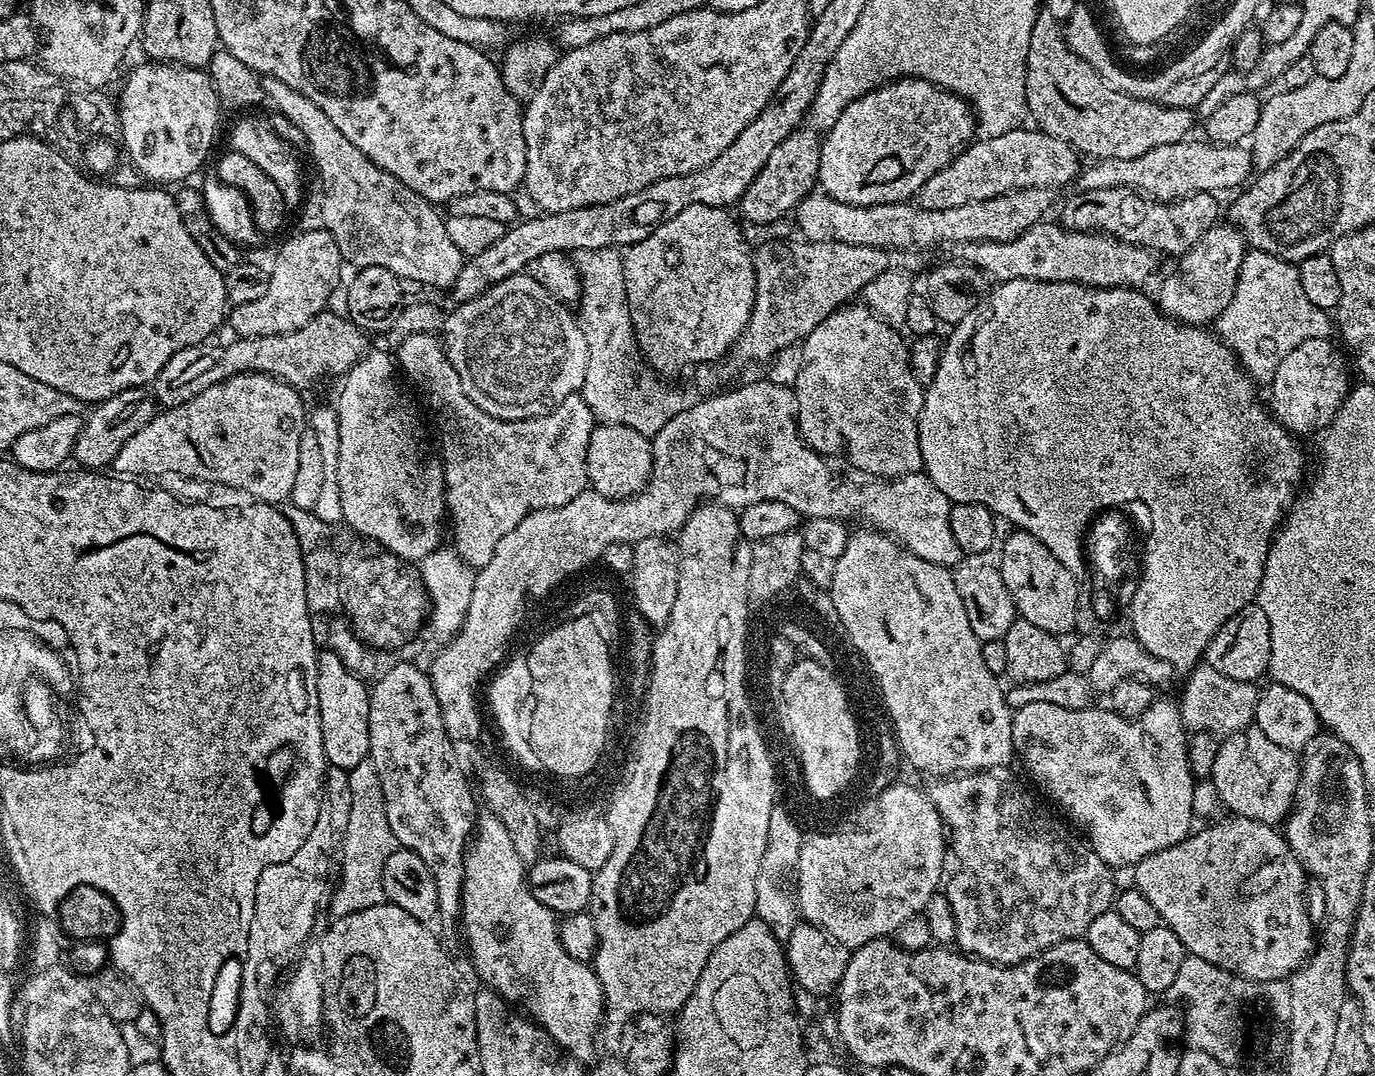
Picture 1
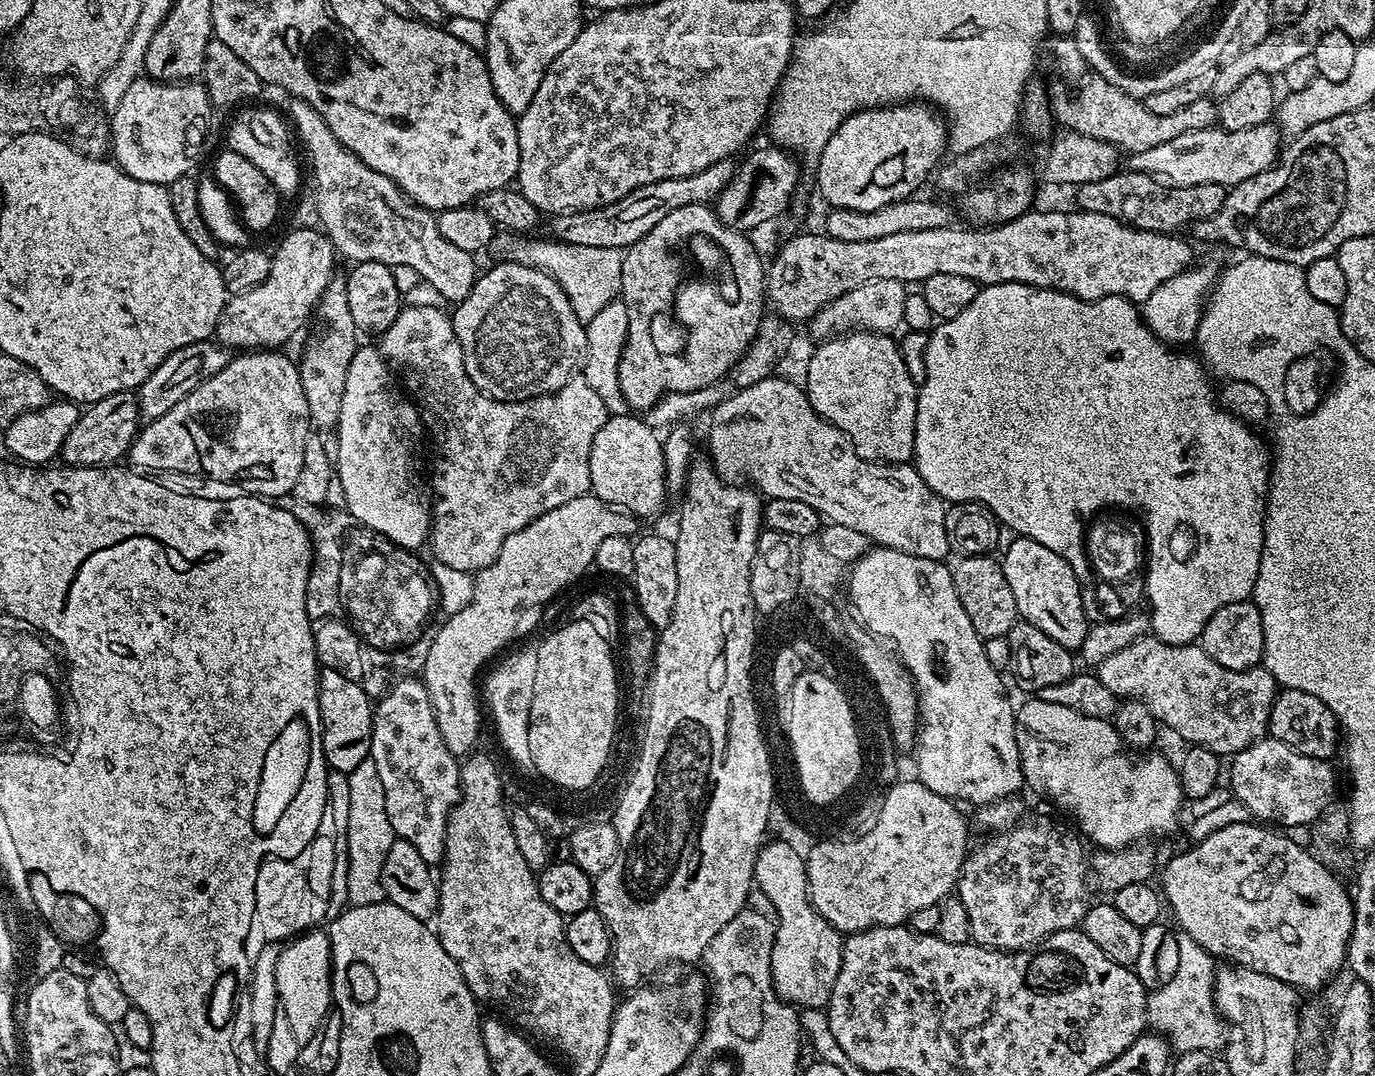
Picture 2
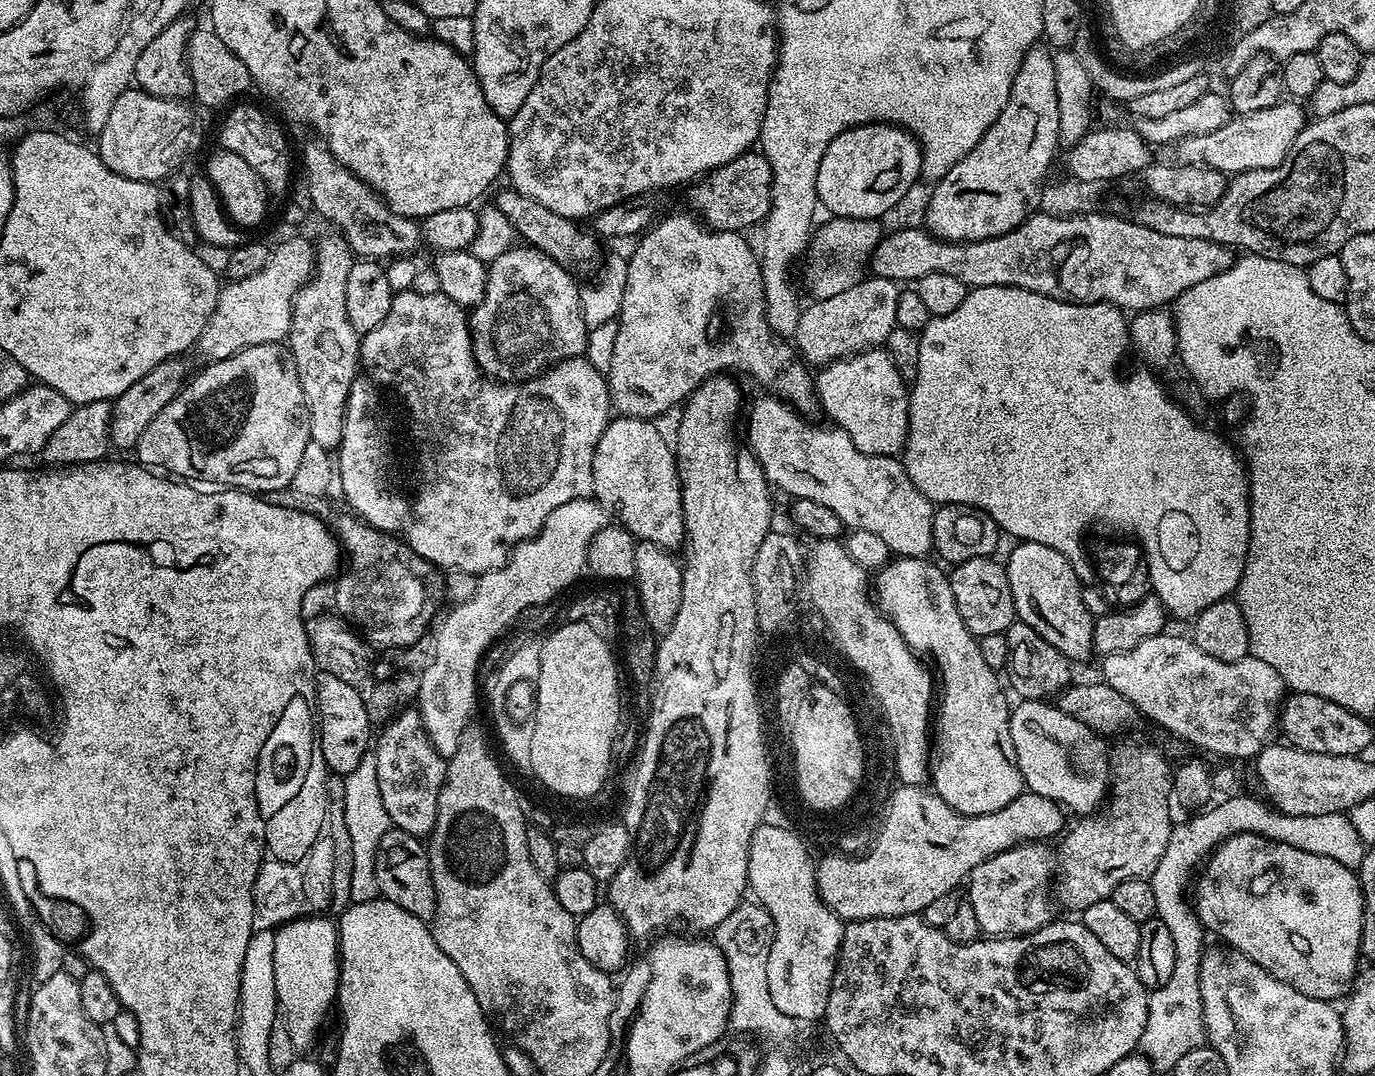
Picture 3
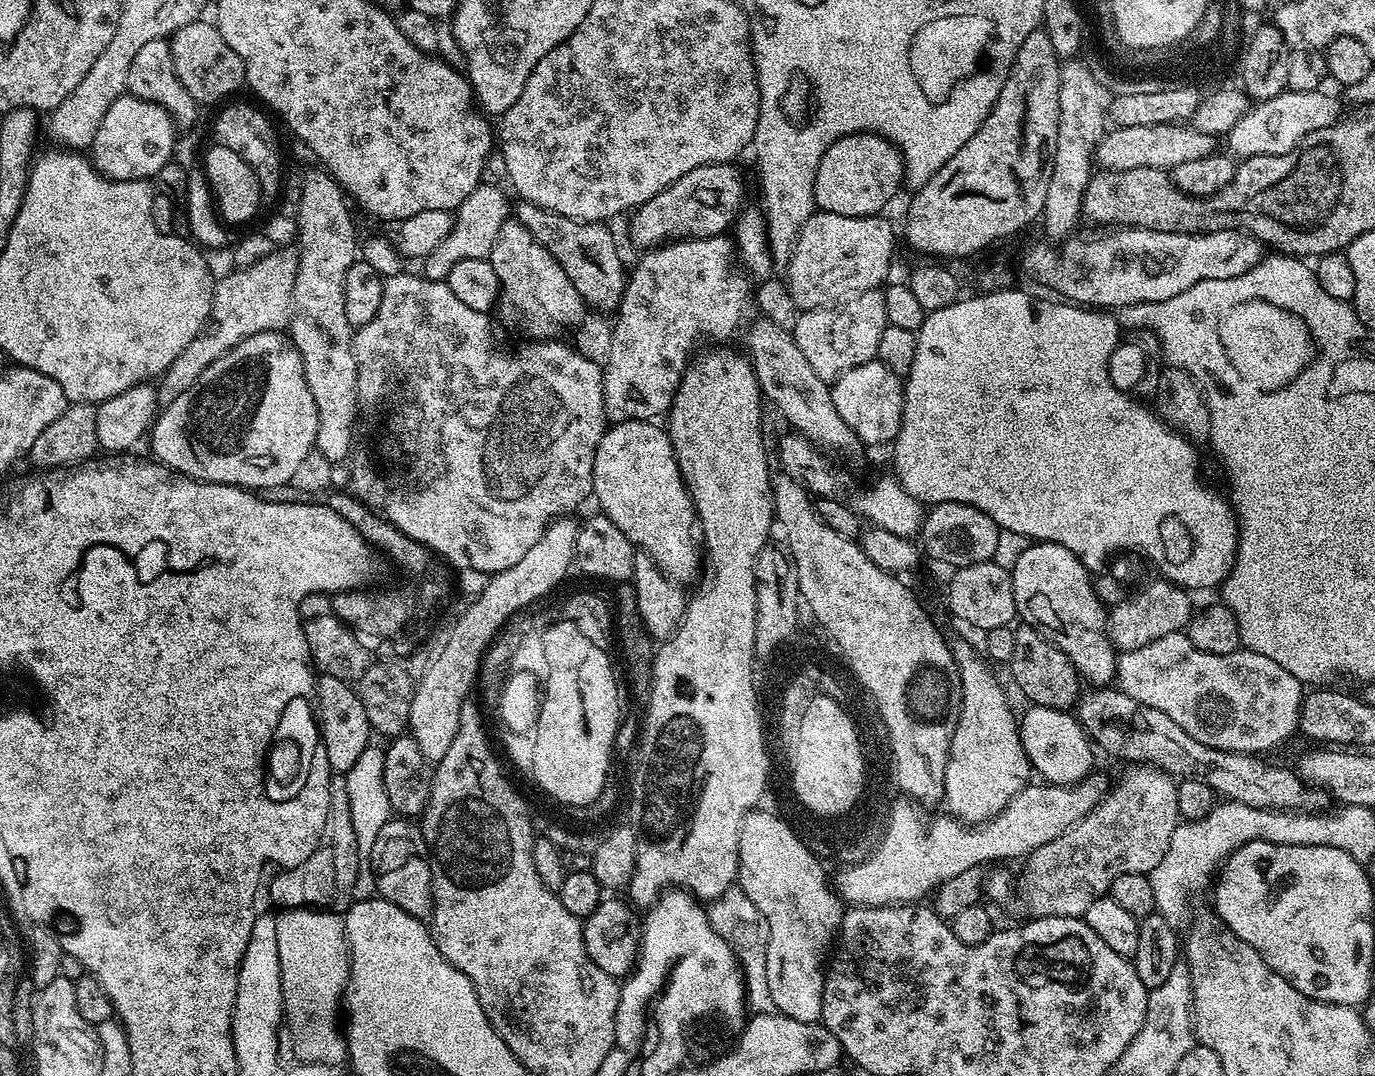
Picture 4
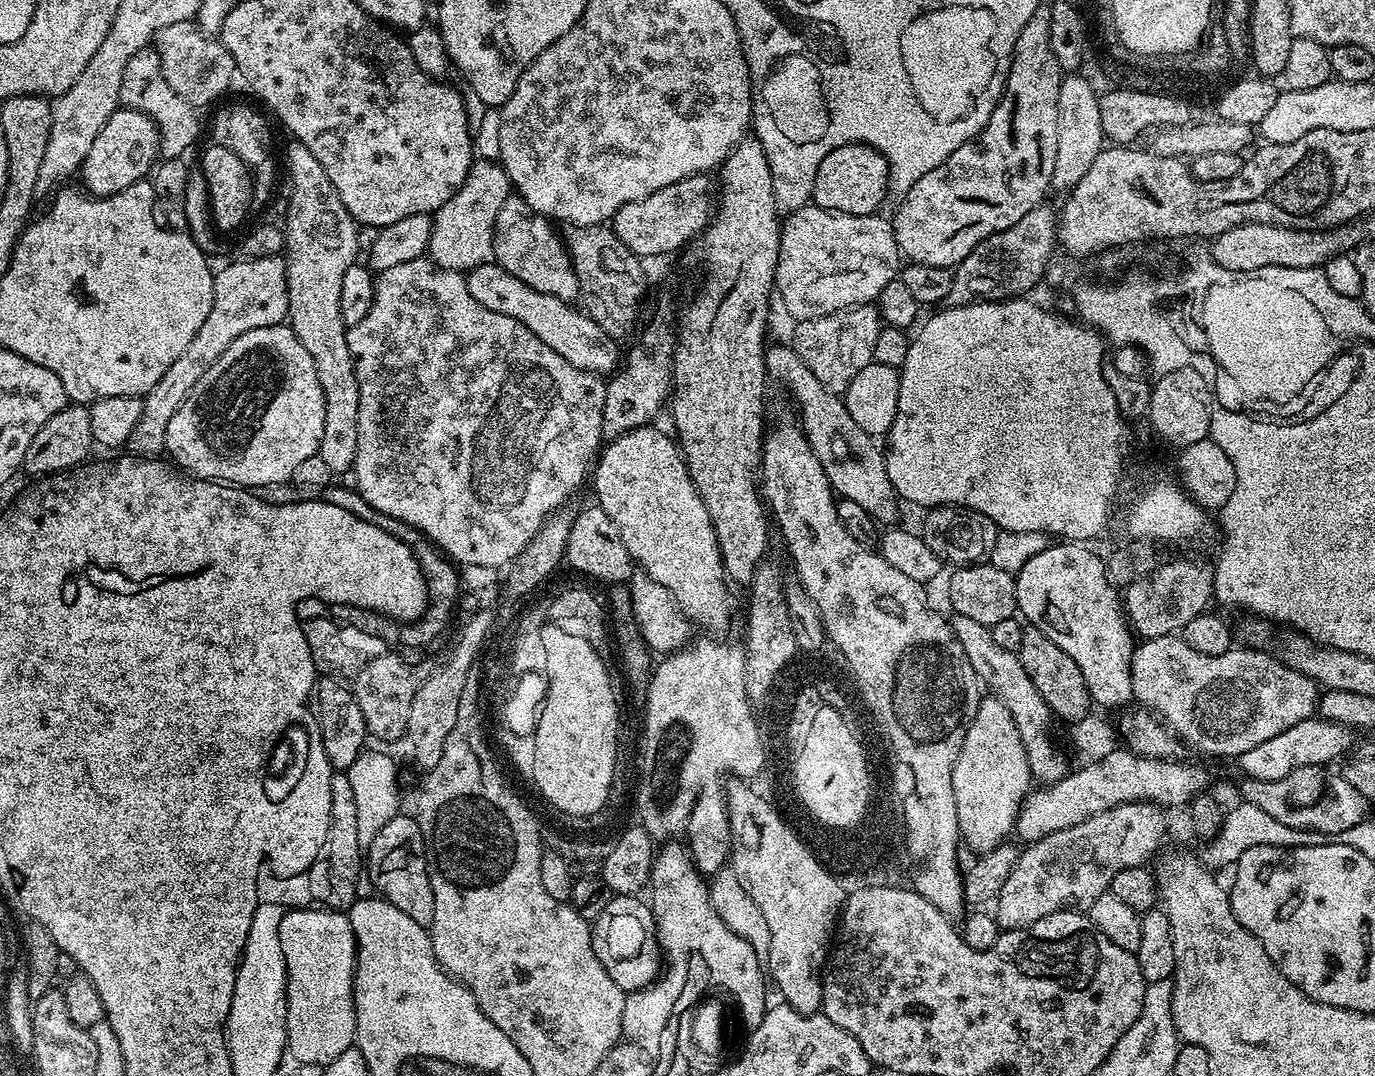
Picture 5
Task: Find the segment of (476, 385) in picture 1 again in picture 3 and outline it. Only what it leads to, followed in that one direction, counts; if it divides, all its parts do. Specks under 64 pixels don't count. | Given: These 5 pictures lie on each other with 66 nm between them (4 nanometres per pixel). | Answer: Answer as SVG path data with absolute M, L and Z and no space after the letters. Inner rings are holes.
M531 246L521 247L521 252L515 252L515 247L508 247L504 253L494 258L486 268L486 279L484 282L484 297L482 302L478 302L470 316L470 327L472 330L472 357L476 360L477 369L481 373L486 372L487 377L495 377L500 382L527 382L533 376L540 375L541 372L559 364L562 360L569 360L572 356L584 356L588 342L589 328L583 318L583 310L580 306L581 285L576 285L572 278L573 273L565 269L554 258L550 258L544 252L539 252L537 248Z

